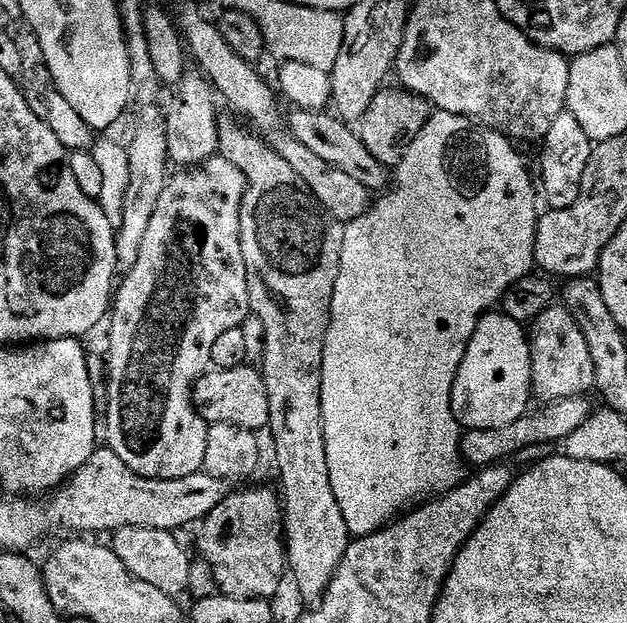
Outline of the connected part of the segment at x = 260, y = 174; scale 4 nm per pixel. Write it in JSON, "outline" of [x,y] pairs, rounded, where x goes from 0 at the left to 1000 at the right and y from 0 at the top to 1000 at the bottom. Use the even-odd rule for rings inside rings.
{"outline":[[[360,189],[348,194],[348,244],[373,266],[392,287],[392,310],[383,331],[383,395],[389,401],[389,427],[396,433],[396,472],[399,474],[400,502],[418,518],[418,539],[424,547],[418,552],[418,584],[415,596],[421,607],[421,620],[427,626],[427,658],[431,660],[431,677],[427,693],[437,698],[437,732],[443,737],[443,758],[450,762],[450,783],[447,796],[453,804],[453,872],[456,875],[456,897],[459,900],[459,918],[469,925],[469,937],[475,942],[475,957],[488,968],[488,973],[512,971],[520,957],[523,941],[549,896],[561,865],[555,844],[549,838],[549,825],[542,819],[542,806],[536,806],[536,793],[530,787],[530,767],[523,761],[523,729],[517,722],[517,671],[514,669],[514,583],[517,581],[517,549],[526,522],[526,499],[530,498],[530,472],[536,465],[536,446],[542,440],[542,414],[549,401],[549,376],[552,368],[547,355],[537,353],[525,337],[517,334],[507,319],[491,305],[485,286],[447,254],[442,241],[431,236],[423,223],[416,225],[405,212],[397,212],[386,199],[372,199]]]}

